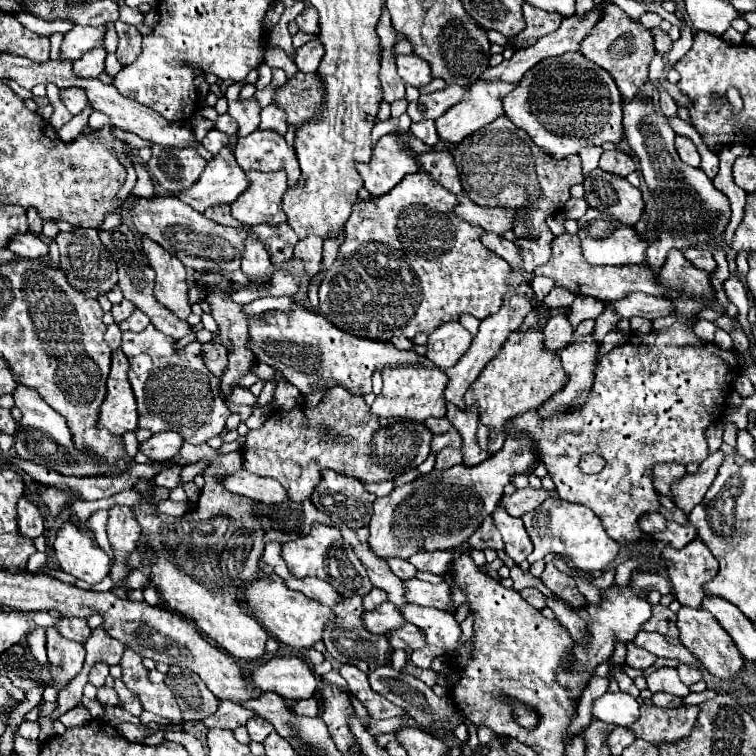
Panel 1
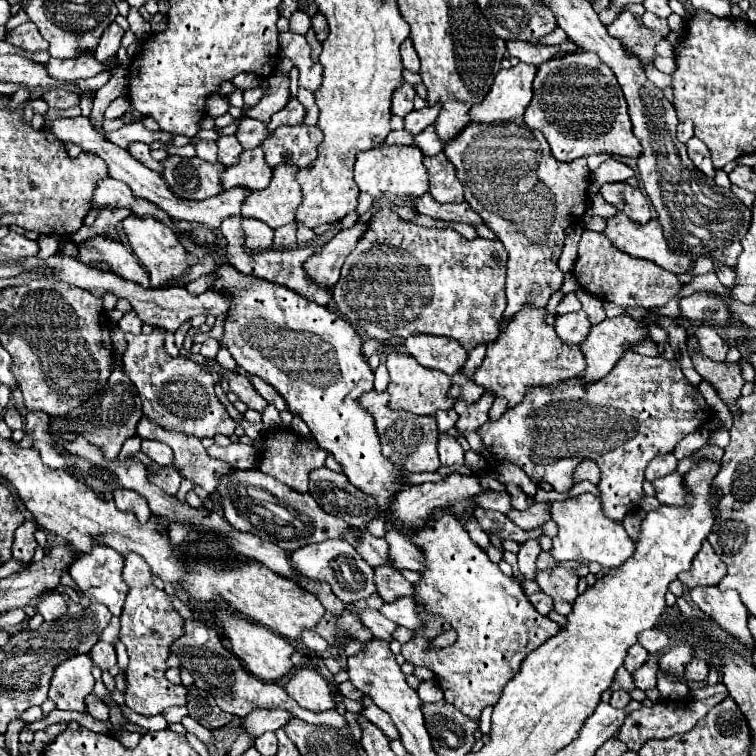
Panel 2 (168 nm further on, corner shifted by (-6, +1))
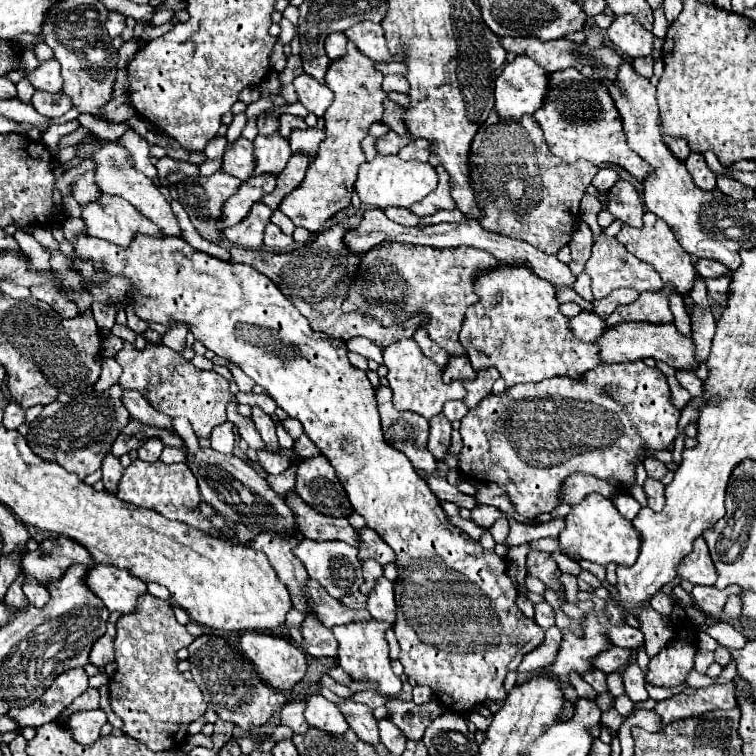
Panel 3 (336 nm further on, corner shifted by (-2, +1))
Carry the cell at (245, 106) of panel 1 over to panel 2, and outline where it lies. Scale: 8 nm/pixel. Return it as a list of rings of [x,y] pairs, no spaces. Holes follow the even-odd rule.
[[[273,73],[271,75],[271,85],[267,87],[263,99],[257,105],[249,107],[247,115],[251,119],[259,119],[259,121],[263,121],[267,125],[271,115],[275,111],[283,109],[283,105],[287,105],[289,97],[291,97],[291,93],[289,93],[289,77],[285,77],[281,73]]]

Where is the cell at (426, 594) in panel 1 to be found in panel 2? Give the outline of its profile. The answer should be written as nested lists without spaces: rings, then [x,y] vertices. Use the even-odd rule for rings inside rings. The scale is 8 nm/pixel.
[[[393,567],[375,569],[375,583],[377,583],[377,593],[387,603],[397,601],[399,597],[413,597],[415,595],[415,585],[409,583],[401,575],[401,571],[393,569]]]

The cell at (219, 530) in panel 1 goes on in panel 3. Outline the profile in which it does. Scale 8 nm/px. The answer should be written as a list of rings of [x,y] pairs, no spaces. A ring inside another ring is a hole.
[[[247,631],[241,637],[241,647],[247,659],[251,661],[261,679],[271,685],[273,689],[279,691],[291,691],[307,673],[307,659],[305,653],[295,647],[293,643],[289,643],[283,637],[273,637],[267,633],[259,633],[259,631]]]

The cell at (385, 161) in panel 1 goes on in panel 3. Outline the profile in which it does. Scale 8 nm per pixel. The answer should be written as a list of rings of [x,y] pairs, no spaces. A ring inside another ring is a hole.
[[[377,155],[371,163],[359,167],[355,181],[355,191],[361,201],[377,209],[385,207],[411,207],[413,203],[427,197],[437,187],[437,173],[429,163],[419,161],[399,161],[397,155]]]

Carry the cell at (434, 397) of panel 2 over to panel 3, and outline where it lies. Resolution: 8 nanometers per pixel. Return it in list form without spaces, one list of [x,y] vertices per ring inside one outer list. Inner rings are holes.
[[[401,339],[391,343],[383,351],[383,359],[389,369],[387,379],[389,379],[389,387],[393,389],[393,405],[399,411],[413,411],[425,419],[431,419],[443,411],[445,401],[463,399],[467,393],[461,383],[457,385],[443,383],[443,369],[431,359],[427,359],[413,339]]]

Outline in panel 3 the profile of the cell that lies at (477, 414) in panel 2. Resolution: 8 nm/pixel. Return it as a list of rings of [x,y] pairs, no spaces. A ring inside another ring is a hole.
[[[495,367],[483,369],[477,373],[475,379],[465,381],[465,389],[467,389],[467,397],[463,399],[467,407],[475,407],[483,397],[487,397],[491,393],[491,387],[495,383],[495,379],[499,379],[499,371]]]

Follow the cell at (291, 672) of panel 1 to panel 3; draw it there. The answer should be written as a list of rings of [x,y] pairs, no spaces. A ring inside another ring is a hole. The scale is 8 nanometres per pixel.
[[[323,695],[307,697],[305,719],[311,727],[317,727],[317,729],[321,729],[325,733],[333,733],[333,735],[343,735],[349,729],[347,721],[343,721],[343,715],[339,713],[337,705],[327,701]]]

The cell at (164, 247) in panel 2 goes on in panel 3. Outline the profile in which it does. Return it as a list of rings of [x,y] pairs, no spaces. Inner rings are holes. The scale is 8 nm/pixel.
[[[101,195],[97,201],[81,205],[81,219],[89,237],[105,239],[121,247],[127,247],[135,233],[161,235],[151,221],[135,213],[131,203],[111,195]]]

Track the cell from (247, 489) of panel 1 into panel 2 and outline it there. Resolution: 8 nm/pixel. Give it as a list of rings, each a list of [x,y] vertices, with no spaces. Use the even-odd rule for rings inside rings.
[[[145,417],[137,425],[137,435],[142,439],[158,440],[171,445],[173,455],[175,455],[173,465],[179,471],[179,475],[183,479],[189,479],[201,485],[207,493],[215,491],[221,477],[235,471],[225,461],[209,457],[197,437],[159,429],[155,423],[147,421]]]

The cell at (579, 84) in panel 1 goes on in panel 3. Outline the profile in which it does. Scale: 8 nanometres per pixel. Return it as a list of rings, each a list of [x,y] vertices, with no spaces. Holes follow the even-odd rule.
[[[575,69],[551,73],[551,93],[547,93],[543,109],[539,109],[533,117],[541,125],[551,151],[563,161],[571,163],[577,159],[587,159],[595,165],[617,165],[629,171],[639,183],[651,175],[651,165],[647,165],[647,161],[629,149],[623,121],[611,101],[607,87],[597,81],[587,81]]]

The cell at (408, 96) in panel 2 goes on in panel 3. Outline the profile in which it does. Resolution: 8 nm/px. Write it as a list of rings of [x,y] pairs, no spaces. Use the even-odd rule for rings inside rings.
[[[383,101],[383,109],[385,109],[385,113],[383,113],[381,123],[387,125],[397,135],[405,135],[407,127],[405,127],[405,121],[403,121],[403,107],[397,105],[397,103],[391,103],[391,101]]]

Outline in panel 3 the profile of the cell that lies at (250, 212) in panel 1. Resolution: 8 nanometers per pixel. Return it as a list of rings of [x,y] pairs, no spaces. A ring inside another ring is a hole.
[[[293,155],[293,157],[289,159],[287,167],[279,173],[279,177],[277,177],[277,187],[275,187],[271,193],[267,193],[261,201],[275,211],[277,205],[281,203],[281,199],[301,185],[301,181],[305,179],[307,167],[309,167],[309,159],[307,159],[307,157],[303,157],[303,155]]]

